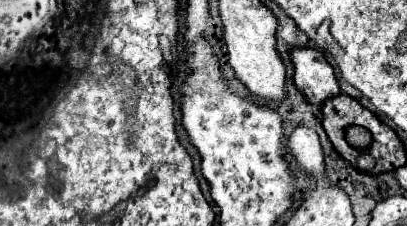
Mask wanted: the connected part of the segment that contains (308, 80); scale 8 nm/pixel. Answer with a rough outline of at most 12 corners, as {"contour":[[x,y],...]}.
{"contour":[[296,48],[296,88],[322,106],[342,94],[334,68],[318,50]]}

